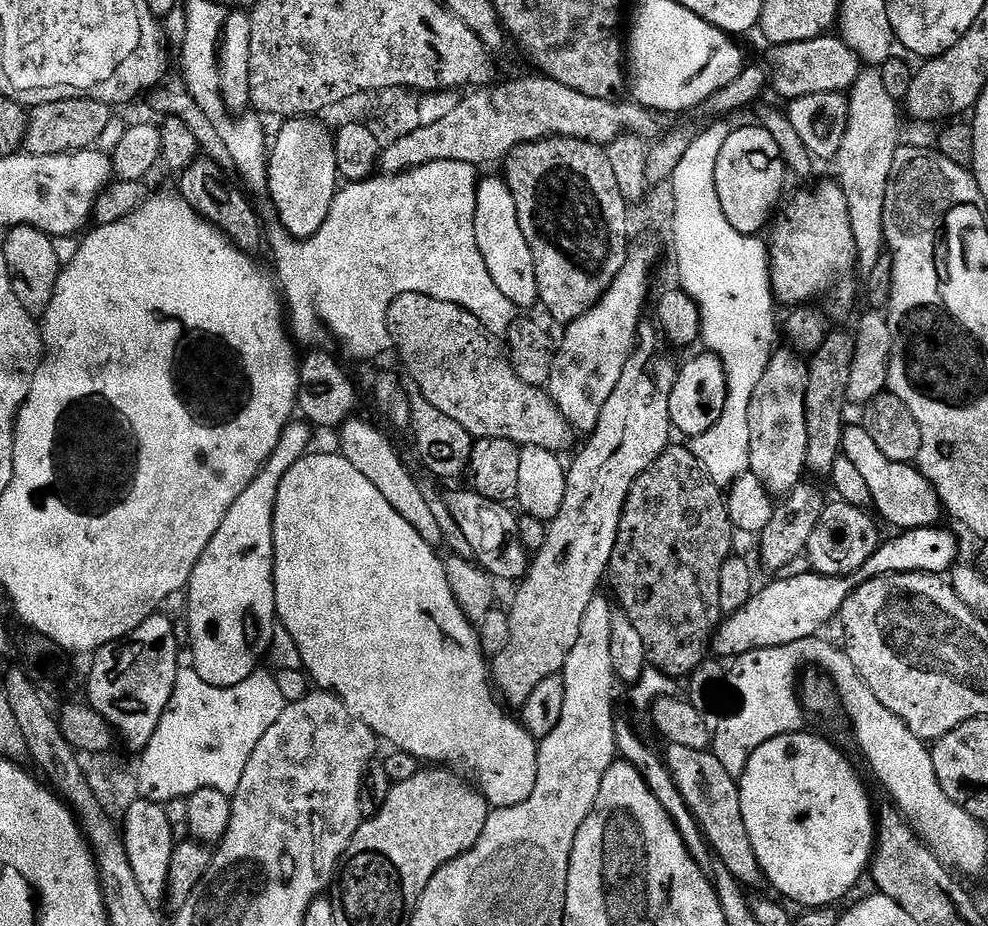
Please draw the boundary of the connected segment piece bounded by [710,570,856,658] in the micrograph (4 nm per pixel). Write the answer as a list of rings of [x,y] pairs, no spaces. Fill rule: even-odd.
[[[804,570],[801,576],[784,576],[781,580],[772,580],[764,589],[753,591],[744,605],[736,612],[725,615],[716,636],[711,637],[710,648],[714,653],[731,658],[741,656],[750,650],[759,648],[780,648],[783,644],[792,644],[795,640],[804,640],[817,635],[816,632],[828,619],[839,613],[849,593],[855,588],[852,576],[820,576],[817,572]]]

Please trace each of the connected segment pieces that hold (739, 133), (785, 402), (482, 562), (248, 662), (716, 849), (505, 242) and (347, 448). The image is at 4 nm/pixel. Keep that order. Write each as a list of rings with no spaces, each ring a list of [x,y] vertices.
[[[759,126],[733,127],[720,144],[716,162],[712,166],[712,178],[726,222],[730,222],[730,226],[734,226],[734,230],[743,236],[763,233],[781,203],[780,191],[784,188],[784,182],[779,176],[785,175],[785,172],[778,142],[774,142],[766,129]]]
[[[787,351],[769,355],[766,370],[762,370],[762,378],[754,386],[748,411],[748,467],[772,494],[791,492],[806,472],[804,394],[808,365],[795,351]]]
[[[471,490],[447,493],[446,499],[450,515],[462,530],[475,563],[495,579],[497,576],[500,580],[513,580],[513,582],[523,580],[528,572],[530,552],[515,533],[517,517],[504,512],[503,503],[488,500]]]
[[[304,422],[289,423],[288,427],[284,429],[284,433],[280,435],[280,440],[276,447],[272,450],[272,455],[268,457],[266,463],[257,471],[256,475],[241,492],[236,495],[236,500],[228,508],[223,516],[219,517],[216,525],[216,531],[208,537],[208,545],[203,552],[196,557],[192,571],[186,577],[186,593],[188,592],[188,640],[192,643],[192,660],[190,660],[190,667],[198,674],[198,678],[202,678],[202,682],[206,682],[210,686],[218,686],[219,688],[229,688],[238,682],[246,679],[250,673],[257,667],[256,656],[258,660],[258,652],[252,649],[252,643],[257,643],[258,640],[258,619],[256,615],[263,610],[264,607],[271,605],[274,600],[274,593],[272,591],[272,503],[276,500],[276,487],[280,484],[281,477],[284,476],[284,471],[287,470],[294,462],[298,462],[309,451],[308,448],[308,431],[309,425]]]
[[[668,744],[666,750],[668,773],[672,775],[672,781],[676,783],[686,806],[692,811],[692,817],[700,823],[715,859],[724,863],[725,870],[738,883],[752,884],[756,879],[759,881],[762,873],[748,842],[744,823],[740,821],[740,793],[733,773],[726,771],[711,751],[677,744]]]
[[[499,175],[496,176],[488,176],[485,180],[483,177],[476,186],[476,213],[472,223],[476,249],[482,254],[482,262],[486,262],[486,270],[490,270],[490,278],[494,278],[494,286],[498,286],[498,290],[510,298],[513,306],[535,305],[538,297],[536,275],[532,273],[532,255],[522,238],[518,214],[507,183]]]
[[[356,418],[345,419],[339,425],[339,455],[344,456],[346,462],[350,462],[350,466],[354,466],[354,470],[362,473],[376,487],[378,494],[382,494],[382,498],[386,498],[386,502],[390,502],[390,506],[394,506],[394,510],[398,510],[398,514],[402,514],[402,518],[424,540],[435,541],[439,537],[439,530],[438,526],[435,525],[434,516],[430,514],[430,509],[426,506],[426,501],[422,498],[421,491],[418,490],[417,479],[412,478],[411,474],[408,473],[407,468],[400,461],[399,454],[396,453],[395,446],[374,425],[367,424],[364,420],[352,419]]]

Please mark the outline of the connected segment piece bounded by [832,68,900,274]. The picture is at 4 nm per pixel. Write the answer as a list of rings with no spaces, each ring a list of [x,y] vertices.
[[[863,69],[847,93],[847,126],[842,142],[833,159],[836,166],[836,183],[845,195],[850,226],[854,233],[857,269],[864,274],[872,273],[884,252],[884,204],[885,186],[890,174],[893,154],[898,141],[897,101],[886,93],[886,86],[877,69]]]

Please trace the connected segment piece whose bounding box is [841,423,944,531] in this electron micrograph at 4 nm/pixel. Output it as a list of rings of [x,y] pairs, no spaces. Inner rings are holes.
[[[849,423],[845,425],[841,436],[842,454],[852,466],[862,475],[866,483],[872,506],[896,530],[908,531],[912,528],[935,527],[943,517],[943,504],[937,498],[932,485],[912,464],[896,463],[886,458],[878,449],[870,434],[867,434],[862,424]]]

